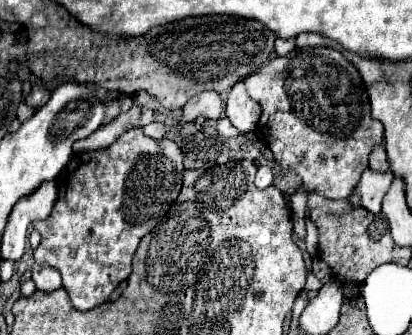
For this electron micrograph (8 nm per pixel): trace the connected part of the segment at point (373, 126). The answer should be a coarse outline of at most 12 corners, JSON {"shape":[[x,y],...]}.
{"shape":[[338,49],[244,79],[276,165],[346,199],[384,137]]}

